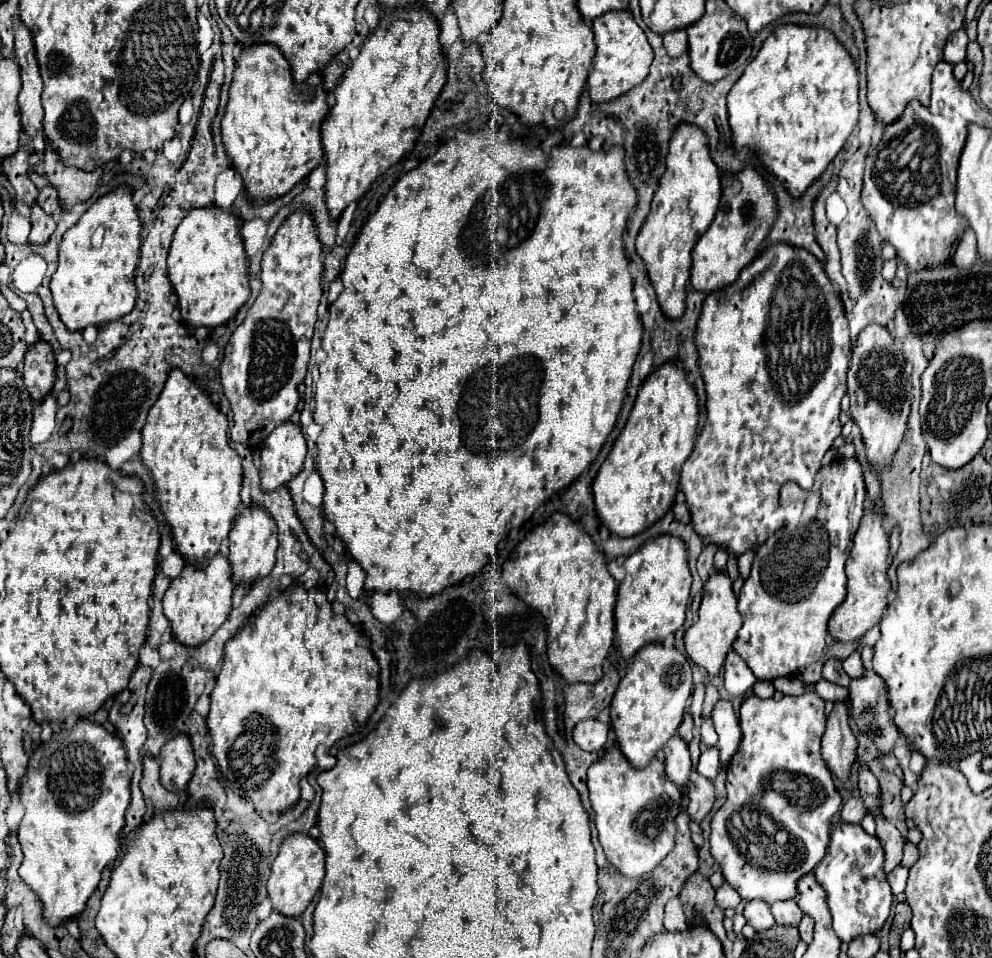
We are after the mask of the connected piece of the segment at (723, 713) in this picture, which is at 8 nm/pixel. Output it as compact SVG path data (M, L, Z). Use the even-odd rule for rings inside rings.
M719 700L715 710L713 710L713 724L719 734L719 754L721 762L729 762L731 756L737 752L739 742L741 742L741 730L739 730L739 718L731 706L729 700Z

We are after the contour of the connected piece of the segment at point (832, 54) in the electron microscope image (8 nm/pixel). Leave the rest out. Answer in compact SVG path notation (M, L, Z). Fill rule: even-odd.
M785 24L779 26L761 46L759 54L745 68L727 96L731 142L735 152L749 148L761 166L777 176L791 196L803 196L805 190L825 172L837 152L847 142L859 116L859 72L845 46L827 30Z

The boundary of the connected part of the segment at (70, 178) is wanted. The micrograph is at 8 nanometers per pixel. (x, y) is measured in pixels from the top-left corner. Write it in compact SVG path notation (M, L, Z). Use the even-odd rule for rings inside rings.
M45 148L43 156L43 174L51 182L51 186L59 194L59 202L63 208L73 208L79 202L85 202L93 196L97 190L97 182L101 176L101 168L93 172L83 172L83 170L73 170L69 166L63 166L57 160L57 154Z

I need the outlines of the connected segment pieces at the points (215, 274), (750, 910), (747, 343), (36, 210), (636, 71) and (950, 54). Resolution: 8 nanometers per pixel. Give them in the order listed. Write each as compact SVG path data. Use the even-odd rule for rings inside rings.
M215 206L191 210L175 230L169 258L167 258L167 274L179 298L177 308L185 324L195 326L195 328L205 326L209 330L227 324L245 306L245 302L251 296L249 280L247 280L247 256L245 256L243 240L239 236L237 216L233 212L223 212Z
M751 900L747 902L745 910L743 910L743 916L747 920L747 924L751 924L757 932L759 930L767 930L769 926L775 924L775 918L769 910L769 904L763 902L763 900Z
M773 244L765 248L765 252L747 266L739 280L731 286L713 290L707 300L703 302L703 310L697 322L697 334L695 334L695 346L699 352L699 370L703 374L705 392L707 392L707 418L705 426L695 442L695 448L691 456L685 460L681 470L681 482L679 488L685 494L687 508L691 512L691 524L695 532L703 538L703 542L711 542L719 548L725 548L731 556L741 556L747 550L759 548L771 534L781 530L785 526L785 520L781 516L779 506L779 490L787 482L795 482L801 488L811 488L815 482L815 474L821 468L823 454L831 448L833 440L841 434L841 422L839 422L839 404L845 394L845 378L849 370L849 352L851 352L851 338L847 330L847 318L843 310L843 302L839 300L839 294L835 292L833 284L829 282L821 262L811 256L811 252L803 248L795 248L791 244Z
M37 204L31 208L31 224L33 224L33 228L27 238L29 244L47 244L51 234L57 228L57 222L53 220L53 216L45 214Z
M629 10L611 12L611 14L603 14L603 16L595 18L593 32L595 32L597 50L595 50L593 66L589 72L587 90L589 90L591 100L609 102L609 100L615 100L617 96L625 94L627 90L635 88L637 84L641 84L647 78L649 66L653 62L653 50Z
M957 30L951 34L951 38L945 44L945 62L955 66L957 62L965 60L965 48L967 48L967 34L963 30Z

